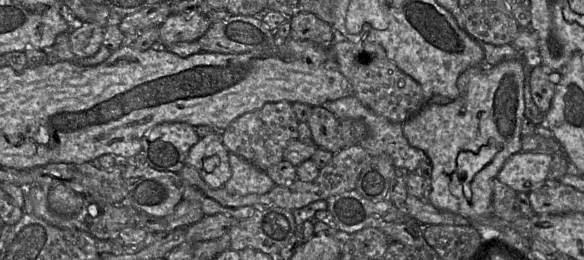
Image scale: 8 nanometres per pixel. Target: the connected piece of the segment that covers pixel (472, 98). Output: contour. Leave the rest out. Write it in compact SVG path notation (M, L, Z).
M510 59L492 67L484 64L464 71L457 80L459 96L448 104L429 102L403 123L409 144L429 156L433 163L430 193L427 201L434 207L462 215L469 220L490 213L493 181L505 161L521 149L521 124L524 115L524 84L528 65L522 59Z

